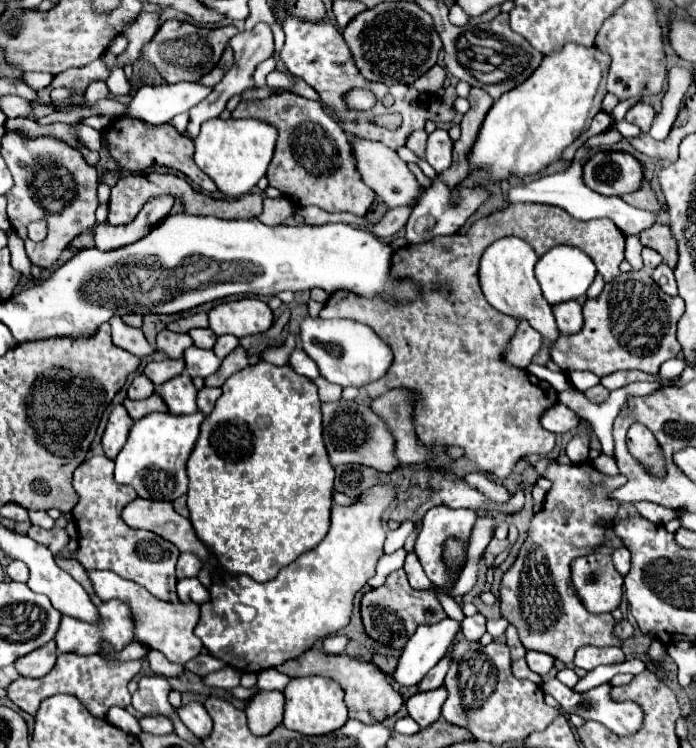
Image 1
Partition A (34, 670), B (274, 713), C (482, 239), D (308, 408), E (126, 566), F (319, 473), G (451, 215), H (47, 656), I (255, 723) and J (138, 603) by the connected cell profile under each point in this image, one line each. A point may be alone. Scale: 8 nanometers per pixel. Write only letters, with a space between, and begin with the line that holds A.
A H
B I
C
D F
E
G
J

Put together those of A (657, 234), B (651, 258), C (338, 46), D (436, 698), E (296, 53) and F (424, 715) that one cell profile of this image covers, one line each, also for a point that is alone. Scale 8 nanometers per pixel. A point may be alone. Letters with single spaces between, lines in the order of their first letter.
A
B
C E
D F

